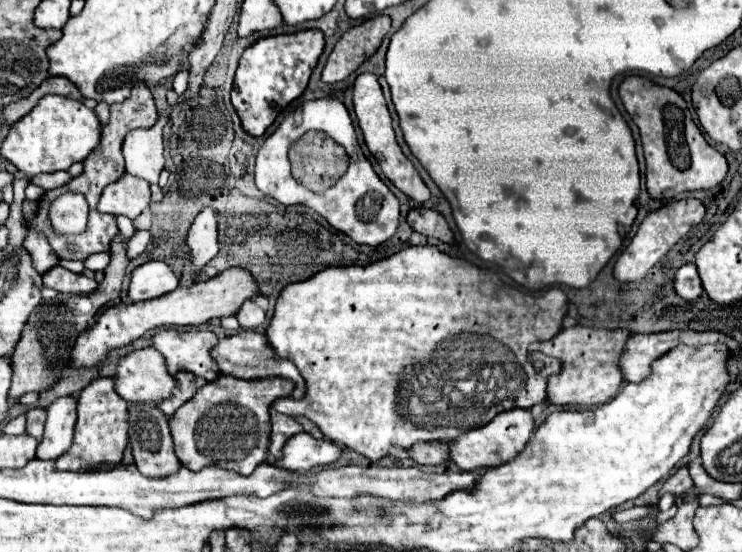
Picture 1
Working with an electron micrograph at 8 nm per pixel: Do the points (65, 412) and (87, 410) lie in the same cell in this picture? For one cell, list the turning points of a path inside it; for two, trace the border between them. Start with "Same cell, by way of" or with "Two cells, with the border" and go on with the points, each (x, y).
Two cells, with the border (55, 461), (59, 457), (62, 457), (62, 454), (65, 454), (70, 449), (70, 446), (72, 446), (75, 434), (75, 425), (77, 422), (77, 399)

